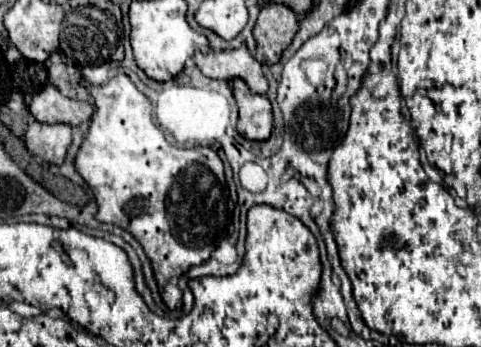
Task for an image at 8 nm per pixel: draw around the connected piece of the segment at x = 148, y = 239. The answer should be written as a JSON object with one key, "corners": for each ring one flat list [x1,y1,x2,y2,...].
{"corners":[[116,75,98,87,88,85,88,93,94,97,94,115,90,119,90,131,76,153,74,167,94,191,98,203,96,219,114,223,132,233,150,259,164,303,170,309,178,309,182,305,178,279,190,267,208,261,218,243,232,235,234,219,230,213,234,213,236,205,230,199,228,185,224,181,224,165,210,147,180,149,170,145,152,121,152,105,148,97,134,87,128,75]]}

